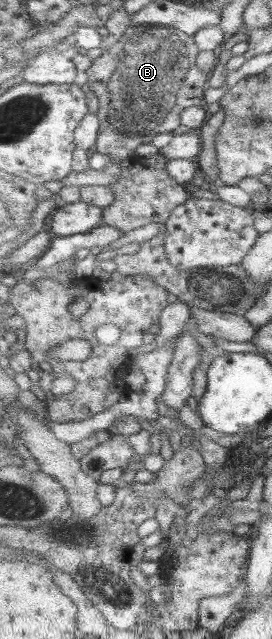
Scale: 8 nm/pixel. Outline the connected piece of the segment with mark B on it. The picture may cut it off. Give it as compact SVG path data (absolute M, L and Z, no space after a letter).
M131 25L121 39L107 48L95 63L98 70L88 74L87 88L93 90L98 98L97 117L101 127L95 152L110 155L118 163L133 156L134 150L142 144L152 144L158 134L172 132L181 124L181 114L191 106L206 108L206 90L210 90L211 73L198 66L199 46L195 37L180 29L164 25Z

